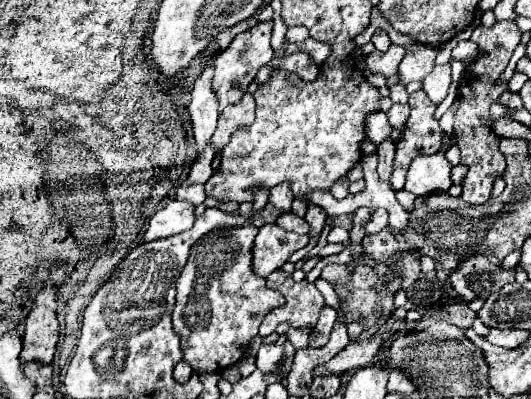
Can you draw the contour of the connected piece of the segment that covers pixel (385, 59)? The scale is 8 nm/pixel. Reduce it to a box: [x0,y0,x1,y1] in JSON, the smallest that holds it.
[364,44,406,78]

